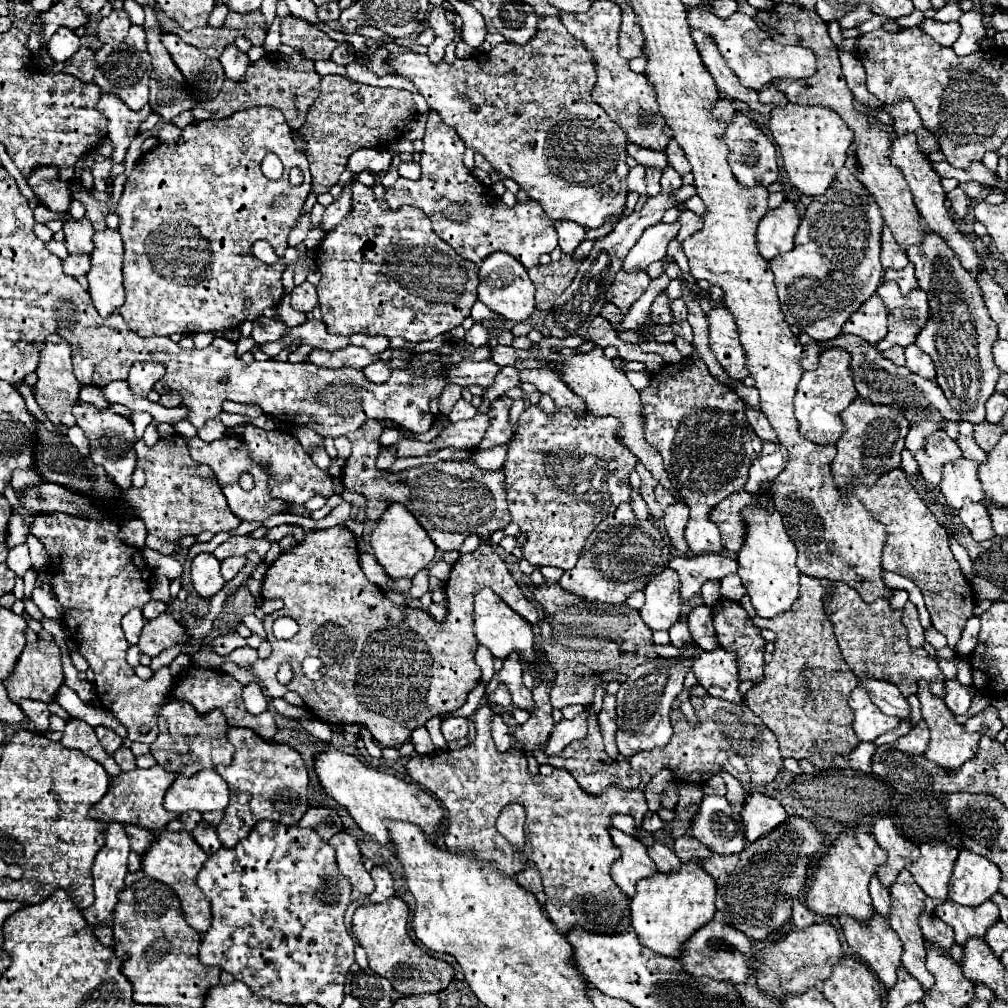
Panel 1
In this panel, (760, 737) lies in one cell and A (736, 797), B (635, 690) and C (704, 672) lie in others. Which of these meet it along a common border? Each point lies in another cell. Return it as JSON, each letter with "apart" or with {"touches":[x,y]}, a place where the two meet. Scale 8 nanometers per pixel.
{"A":{"touches":[732,775]},"B":{"touches":[658,748]},"C":{"touches":[725,699]}}

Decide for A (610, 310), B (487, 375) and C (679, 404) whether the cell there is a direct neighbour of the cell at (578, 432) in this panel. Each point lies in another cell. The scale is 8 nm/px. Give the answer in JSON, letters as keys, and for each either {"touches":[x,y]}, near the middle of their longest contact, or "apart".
{"A":"apart","B":"apart","C":"apart"}

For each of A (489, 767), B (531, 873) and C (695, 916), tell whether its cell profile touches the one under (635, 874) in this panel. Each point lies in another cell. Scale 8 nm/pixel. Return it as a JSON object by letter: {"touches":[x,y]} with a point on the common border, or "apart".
{"A":{"touches":[614,863]},"B":"apart","C":{"touches":[640,879]}}

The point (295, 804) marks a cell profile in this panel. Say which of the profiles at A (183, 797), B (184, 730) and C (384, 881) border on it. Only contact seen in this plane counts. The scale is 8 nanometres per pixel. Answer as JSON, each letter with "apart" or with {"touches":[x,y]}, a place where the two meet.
{"A":{"touches":[226,785]},"B":{"touches":[234,750]},"C":"apart"}

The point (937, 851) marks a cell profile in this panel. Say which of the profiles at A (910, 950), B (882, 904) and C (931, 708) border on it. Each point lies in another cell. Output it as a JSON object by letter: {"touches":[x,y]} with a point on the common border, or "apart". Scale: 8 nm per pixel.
{"A":{"touches":[916,882]},"B":"apart","C":"apart"}

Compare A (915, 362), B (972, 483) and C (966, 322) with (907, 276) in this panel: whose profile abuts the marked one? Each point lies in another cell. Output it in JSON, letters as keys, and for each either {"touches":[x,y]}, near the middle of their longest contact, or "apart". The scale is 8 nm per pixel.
{"A":"apart","B":"apart","C":{"touches":[914,273]}}

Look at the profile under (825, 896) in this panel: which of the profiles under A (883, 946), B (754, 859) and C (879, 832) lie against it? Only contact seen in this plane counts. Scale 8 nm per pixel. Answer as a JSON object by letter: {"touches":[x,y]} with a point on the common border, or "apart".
{"A":{"touches":[856,919]},"B":{"touches":[817,868]},"C":{"touches":[882,849]}}

